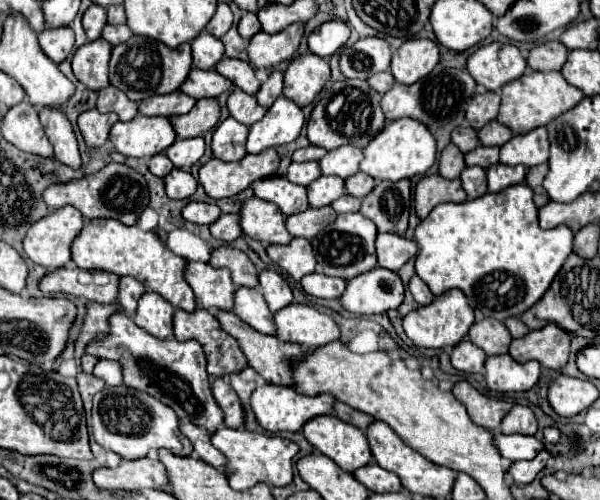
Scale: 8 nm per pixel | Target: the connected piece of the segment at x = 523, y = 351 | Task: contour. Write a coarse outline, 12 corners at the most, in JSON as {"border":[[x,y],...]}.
{"border":[[556,325],[512,339],[514,361],[562,369],[570,337]]}

